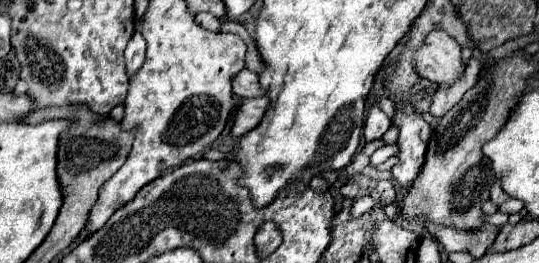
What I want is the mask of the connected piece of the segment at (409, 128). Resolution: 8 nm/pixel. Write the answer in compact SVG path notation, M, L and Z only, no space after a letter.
M410 108L396 110L394 124L400 128L400 138L398 138L400 160L392 168L392 176L402 188L408 190L412 182L418 178L420 168L424 164L424 154L432 128L420 118L420 112L414 112Z

